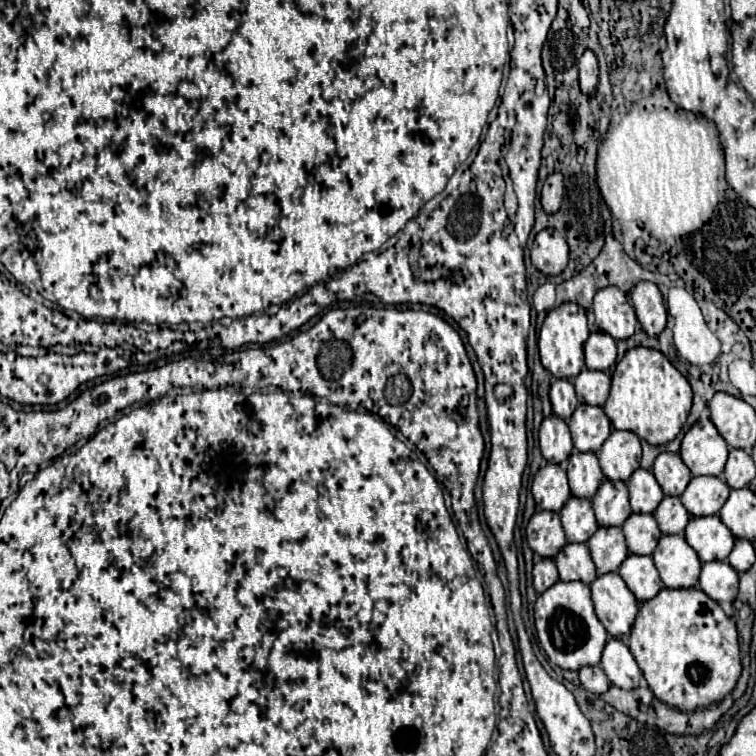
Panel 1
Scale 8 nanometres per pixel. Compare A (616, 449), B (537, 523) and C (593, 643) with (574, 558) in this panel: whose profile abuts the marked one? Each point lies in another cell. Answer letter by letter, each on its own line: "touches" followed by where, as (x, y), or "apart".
A: apart
B: touches (559, 549)
C: touches (575, 579)

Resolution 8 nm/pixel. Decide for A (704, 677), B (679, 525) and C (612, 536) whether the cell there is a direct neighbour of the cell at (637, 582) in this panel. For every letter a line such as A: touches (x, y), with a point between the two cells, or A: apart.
A: touches (651, 597)
B: apart
C: touches (622, 562)

